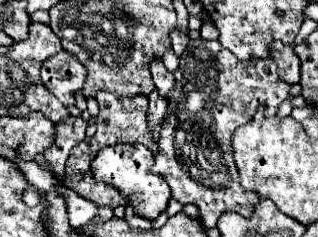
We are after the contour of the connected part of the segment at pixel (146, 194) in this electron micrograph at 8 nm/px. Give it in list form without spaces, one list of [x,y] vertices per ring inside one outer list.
[[[119,143],[115,147],[101,149],[95,155],[95,159],[91,161],[91,173],[97,181],[105,181],[105,183],[113,185],[115,189],[119,189],[119,193],[123,193],[127,197],[127,203],[133,205],[133,211],[139,217],[157,219],[159,213],[163,213],[167,209],[167,201],[171,199],[171,189],[169,189],[167,181],[163,181],[163,177],[159,177],[157,173],[151,171],[153,161],[155,161],[155,155],[145,145]]]

